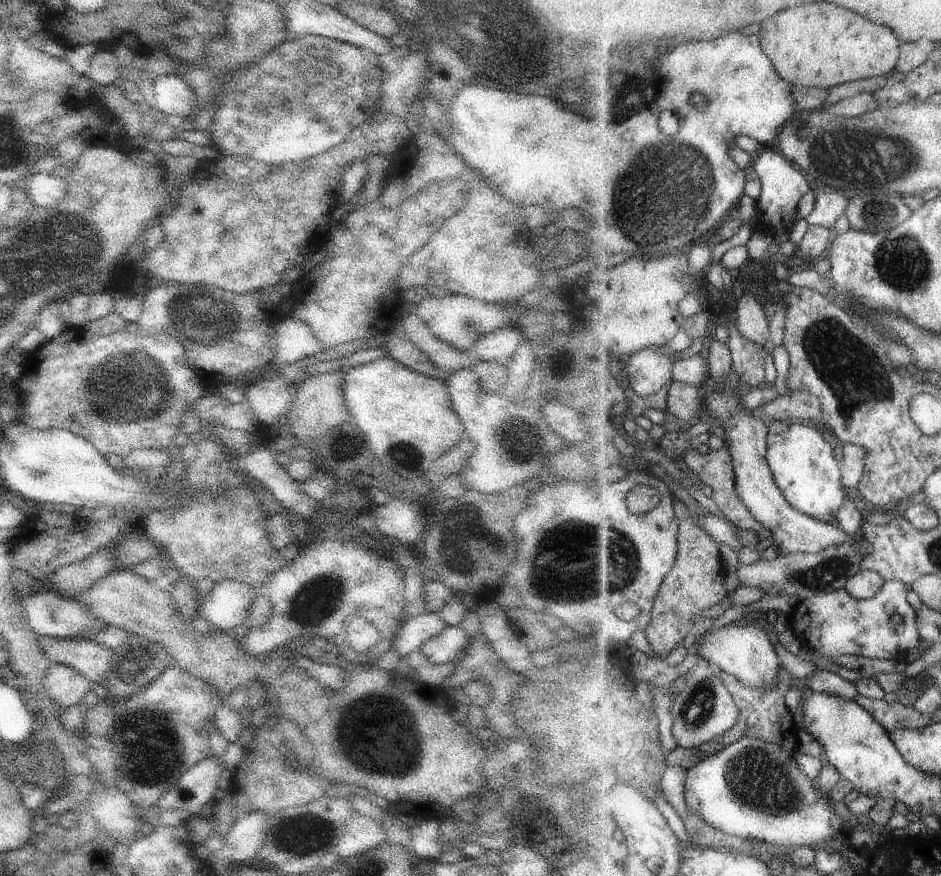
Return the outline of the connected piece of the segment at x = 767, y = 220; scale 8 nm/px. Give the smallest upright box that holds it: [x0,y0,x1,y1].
[752,146,813,234]

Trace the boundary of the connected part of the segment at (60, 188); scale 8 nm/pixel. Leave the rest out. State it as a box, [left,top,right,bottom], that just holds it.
[21,173,68,208]

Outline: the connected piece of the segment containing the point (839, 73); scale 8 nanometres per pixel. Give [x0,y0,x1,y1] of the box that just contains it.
[762,2,903,90]

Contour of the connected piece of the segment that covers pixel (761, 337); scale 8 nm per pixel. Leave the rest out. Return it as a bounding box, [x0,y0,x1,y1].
[736,294,771,346]

